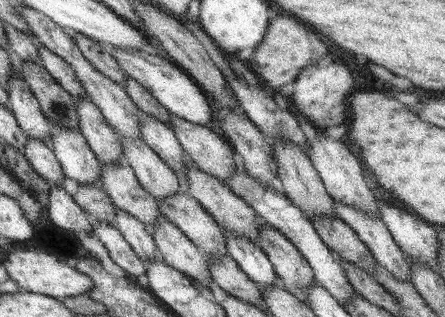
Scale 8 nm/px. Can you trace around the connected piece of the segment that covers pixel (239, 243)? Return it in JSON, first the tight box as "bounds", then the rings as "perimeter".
{"bounds":[222,230,275,287],"perimeter":[[[222,230],[222,233],[225,235],[228,254],[235,259],[246,276],[261,287],[275,285],[274,266],[267,255],[259,249],[256,242],[243,239],[242,236],[236,236],[226,230]]]}

